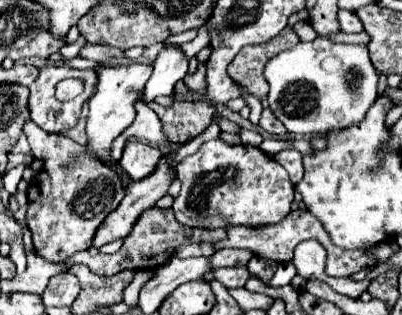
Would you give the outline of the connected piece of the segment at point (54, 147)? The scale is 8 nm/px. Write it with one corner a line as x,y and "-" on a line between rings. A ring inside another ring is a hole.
31,118
23,126
23,132
27,134
31,154
43,158
43,170
33,180
29,190
27,226
33,236
35,252
49,262
61,262
91,246
95,230
107,214
121,204
125,190
115,170
93,156
83,156
83,146
71,142
69,138
41,130
-
63,164
71,166
63,168

